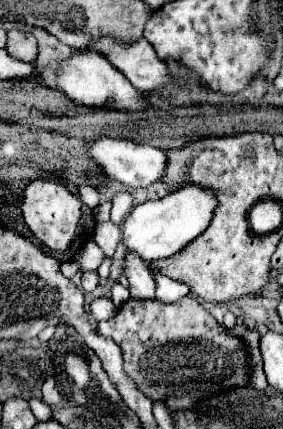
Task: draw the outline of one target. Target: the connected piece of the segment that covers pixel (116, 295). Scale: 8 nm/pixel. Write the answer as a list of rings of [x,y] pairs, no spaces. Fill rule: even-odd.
[[[115,282],[113,288],[111,288],[111,300],[113,300],[115,306],[121,306],[123,302],[129,300],[129,290],[125,286],[121,286],[119,282]]]

